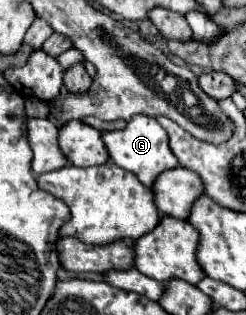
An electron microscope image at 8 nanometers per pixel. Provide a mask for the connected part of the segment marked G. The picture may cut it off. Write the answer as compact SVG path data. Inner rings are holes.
M136 115L124 129L102 131L102 141L110 153L110 161L126 171L132 171L146 187L150 187L162 171L178 167L178 161L168 147L168 135L154 117Z

